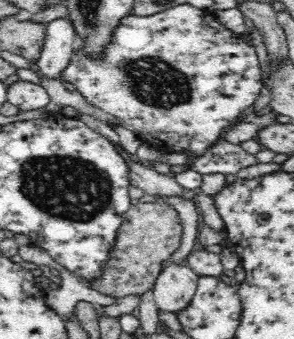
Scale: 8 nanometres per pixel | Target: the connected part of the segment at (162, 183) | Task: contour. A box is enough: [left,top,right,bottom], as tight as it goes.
[113,144,191,196]

